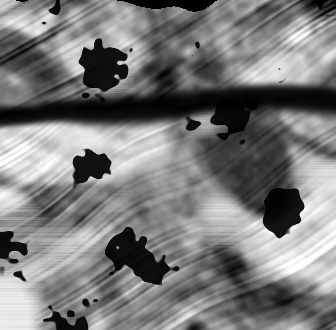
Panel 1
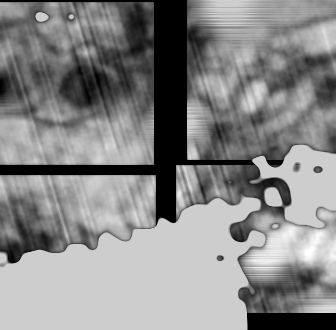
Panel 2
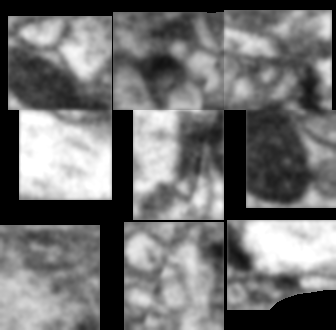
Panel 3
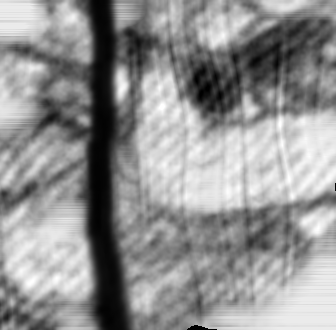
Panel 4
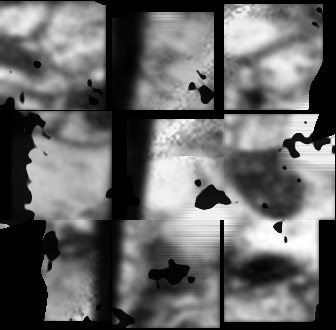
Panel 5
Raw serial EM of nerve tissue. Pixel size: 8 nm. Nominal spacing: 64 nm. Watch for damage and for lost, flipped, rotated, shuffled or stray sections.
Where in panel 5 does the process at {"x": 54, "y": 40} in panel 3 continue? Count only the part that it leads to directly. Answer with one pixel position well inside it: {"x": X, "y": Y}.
{"x": 17, "y": 21}

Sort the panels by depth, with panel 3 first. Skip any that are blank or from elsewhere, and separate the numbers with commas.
3, 4, 1, 5, 2

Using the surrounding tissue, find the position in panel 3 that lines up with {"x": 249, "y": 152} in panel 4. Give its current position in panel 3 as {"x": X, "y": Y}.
{"x": 70, "y": 146}

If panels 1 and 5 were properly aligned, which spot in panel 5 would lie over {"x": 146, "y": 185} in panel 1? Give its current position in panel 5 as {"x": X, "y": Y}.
{"x": 157, "y": 204}

